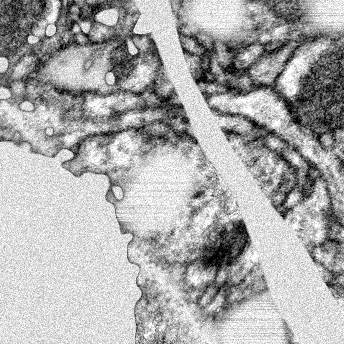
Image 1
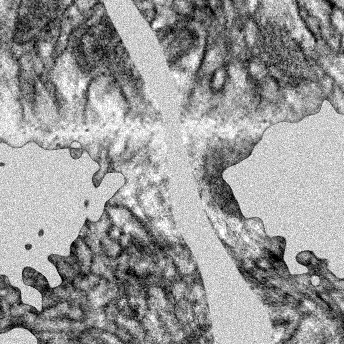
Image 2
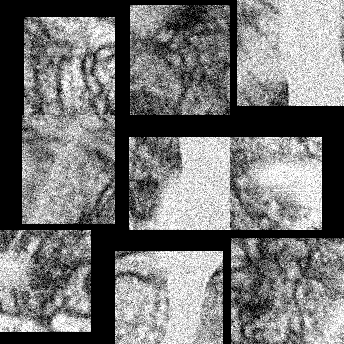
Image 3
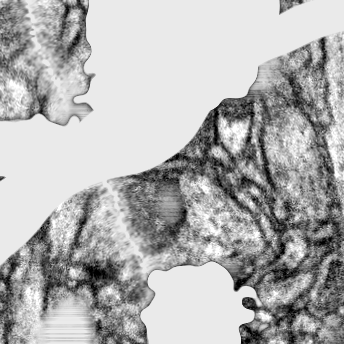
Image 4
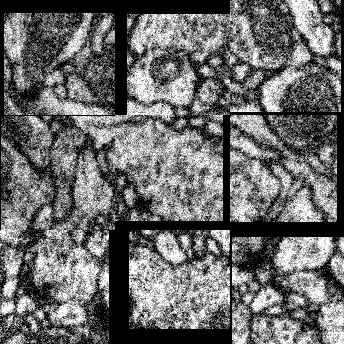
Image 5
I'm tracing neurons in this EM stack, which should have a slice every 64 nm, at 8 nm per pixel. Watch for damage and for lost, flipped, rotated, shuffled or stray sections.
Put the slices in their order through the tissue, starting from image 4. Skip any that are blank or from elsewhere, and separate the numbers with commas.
4, 2, 3, 5, 1

